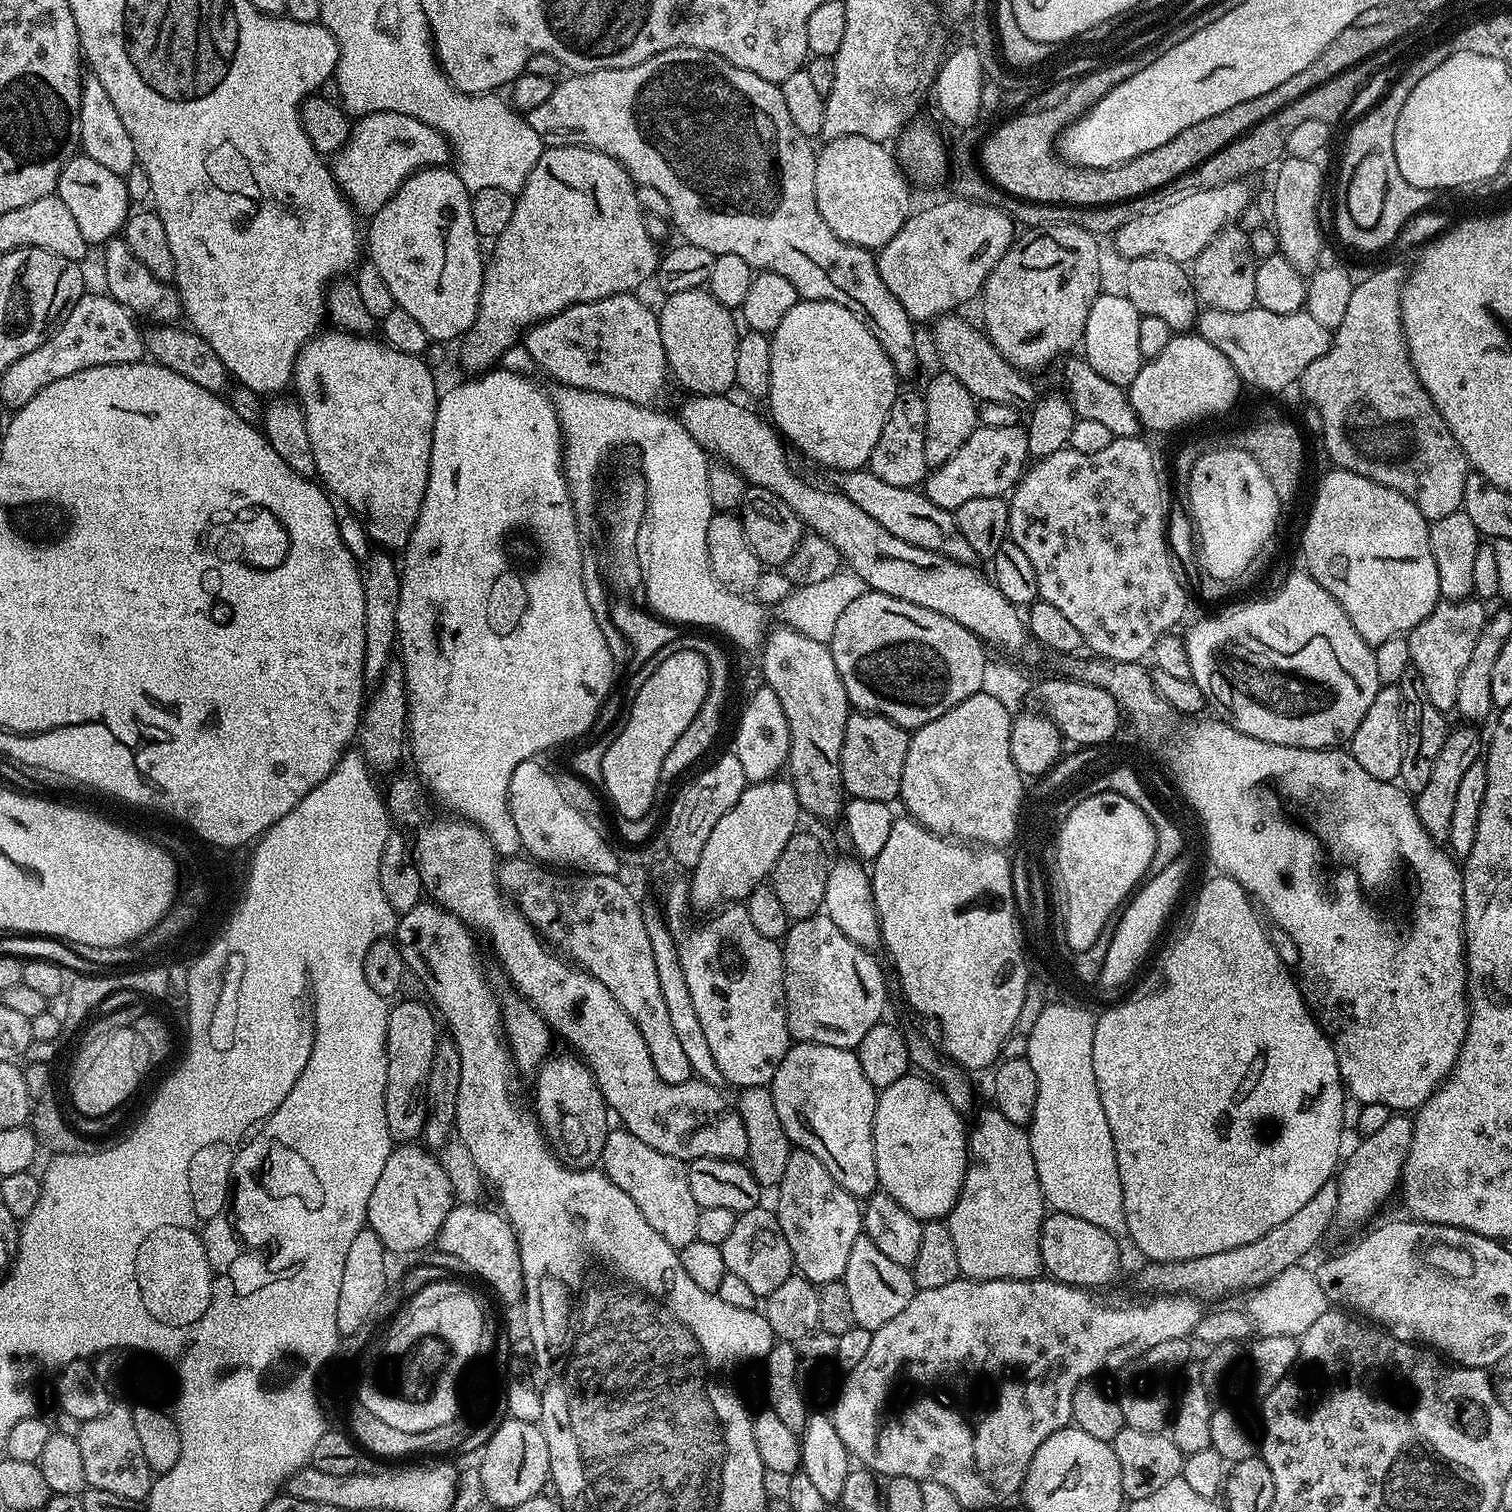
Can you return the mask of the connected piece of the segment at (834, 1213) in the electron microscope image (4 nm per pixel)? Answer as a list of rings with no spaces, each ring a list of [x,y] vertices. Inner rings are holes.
[[[793,1147],[792,1153],[786,1158],[786,1170],[782,1180],[774,1189],[776,1204],[774,1211],[778,1218],[778,1226],[782,1226],[782,1234],[786,1238],[786,1246],[790,1246],[790,1254],[795,1271],[806,1277],[814,1285],[829,1284],[844,1279],[846,1262],[850,1259],[850,1249],[862,1235],[862,1204],[857,1197],[843,1188],[837,1180],[810,1154],[805,1148]]]

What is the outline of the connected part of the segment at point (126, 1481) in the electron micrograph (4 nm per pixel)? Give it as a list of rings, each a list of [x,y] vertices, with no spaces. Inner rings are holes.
[[[126,1403],[105,1407],[98,1418],[90,1418],[80,1425],[76,1436],[78,1450],[82,1450],[82,1467],[86,1473],[86,1485],[97,1488],[112,1498],[125,1501],[147,1501],[154,1473],[142,1454],[142,1438],[134,1430],[134,1418],[131,1407]],[[125,1496],[125,1497],[124,1497]]]

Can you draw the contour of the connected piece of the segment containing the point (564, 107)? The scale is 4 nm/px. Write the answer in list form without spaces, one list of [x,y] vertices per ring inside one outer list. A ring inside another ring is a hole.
[[[671,48],[662,50],[646,62],[638,62],[638,66],[629,68],[599,68],[593,72],[581,72],[569,75],[569,80],[561,79],[553,87],[550,98],[542,102],[534,110],[526,114],[528,125],[540,135],[541,140],[548,146],[563,146],[575,144],[577,148],[596,148],[602,154],[614,158],[627,171],[637,185],[649,184],[654,190],[659,190],[670,202],[668,216],[671,223],[681,232],[683,239],[694,246],[702,246],[702,250],[710,250],[714,255],[738,254],[738,258],[746,258],[746,262],[753,270],[782,274],[796,291],[797,297],[802,300],[833,300],[842,306],[849,308],[862,322],[866,322],[868,329],[878,338],[878,342],[886,350],[886,354],[892,359],[892,365],[897,377],[912,376],[916,372],[916,352],[912,347],[916,344],[917,325],[906,314],[902,302],[898,300],[886,288],[886,282],[882,280],[882,274],[878,272],[876,256],[871,251],[857,244],[848,244],[822,218],[822,214],[816,205],[814,194],[814,170],[816,169],[817,149],[812,149],[813,141],[794,126],[790,114],[786,111],[786,101],[782,99],[782,90],[779,84],[772,84],[766,78],[759,76],[757,72],[751,72],[745,68],[734,66],[724,56],[717,52],[707,52],[705,48]]]

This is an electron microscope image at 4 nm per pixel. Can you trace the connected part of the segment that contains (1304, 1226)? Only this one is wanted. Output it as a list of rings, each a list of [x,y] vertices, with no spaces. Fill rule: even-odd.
[[[1329,1182],[1302,1206],[1286,1222],[1278,1222],[1274,1230],[1262,1234],[1249,1244],[1234,1246],[1230,1250],[1222,1250],[1218,1254],[1206,1254],[1189,1260],[1161,1260],[1148,1262],[1140,1272],[1140,1284],[1144,1290],[1159,1290],[1164,1294],[1187,1294],[1200,1300],[1216,1298],[1236,1290],[1255,1290],[1261,1284],[1274,1279],[1282,1270],[1297,1267],[1300,1260],[1320,1239],[1328,1226],[1332,1226],[1336,1218],[1338,1206],[1338,1186]]]

